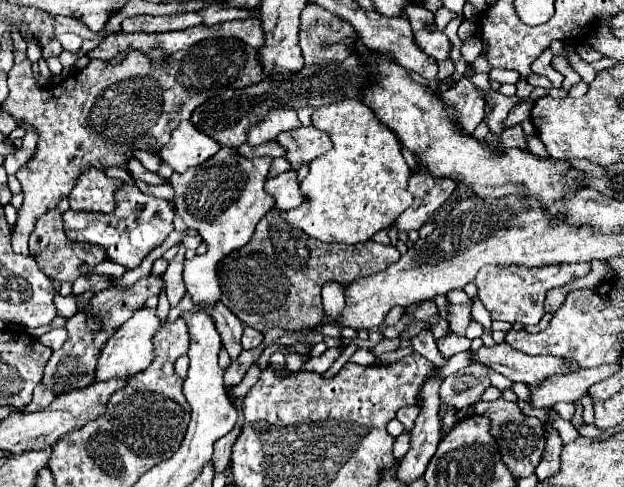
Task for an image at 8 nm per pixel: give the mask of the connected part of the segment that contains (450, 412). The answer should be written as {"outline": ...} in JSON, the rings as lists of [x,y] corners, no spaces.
{"outline":[[[447,408],[447,410],[441,414],[441,430],[443,430],[443,434],[447,434],[447,432],[453,428],[455,422],[457,422],[457,410]]]}

